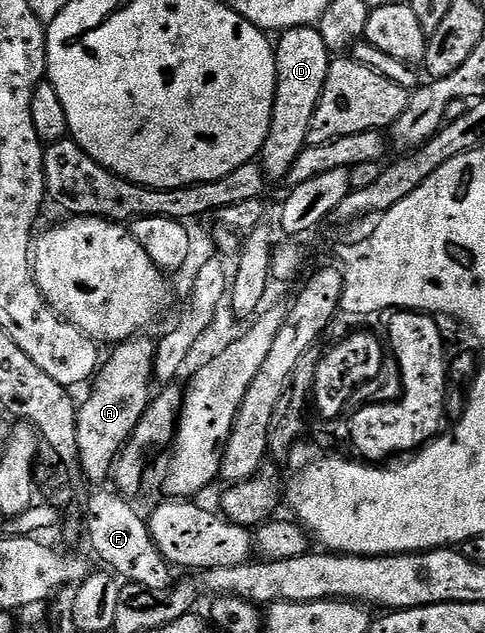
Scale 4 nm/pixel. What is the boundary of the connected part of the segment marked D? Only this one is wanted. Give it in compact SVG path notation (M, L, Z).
M294 26L282 31L274 43L275 52L275 99L271 113L271 127L265 136L265 144L261 151L261 165L264 175L275 182L282 183L293 168L293 160L301 156L301 152L309 145L307 137L313 124L313 116L317 112L317 104L321 100L321 92L325 88L325 80L329 76L329 68L333 61L330 50L325 48L325 40L321 40L321 32L315 26Z

